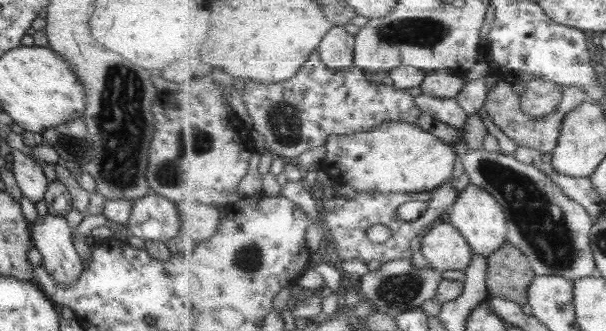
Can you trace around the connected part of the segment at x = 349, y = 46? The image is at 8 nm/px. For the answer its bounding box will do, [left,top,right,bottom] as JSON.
[318,25,355,69]

